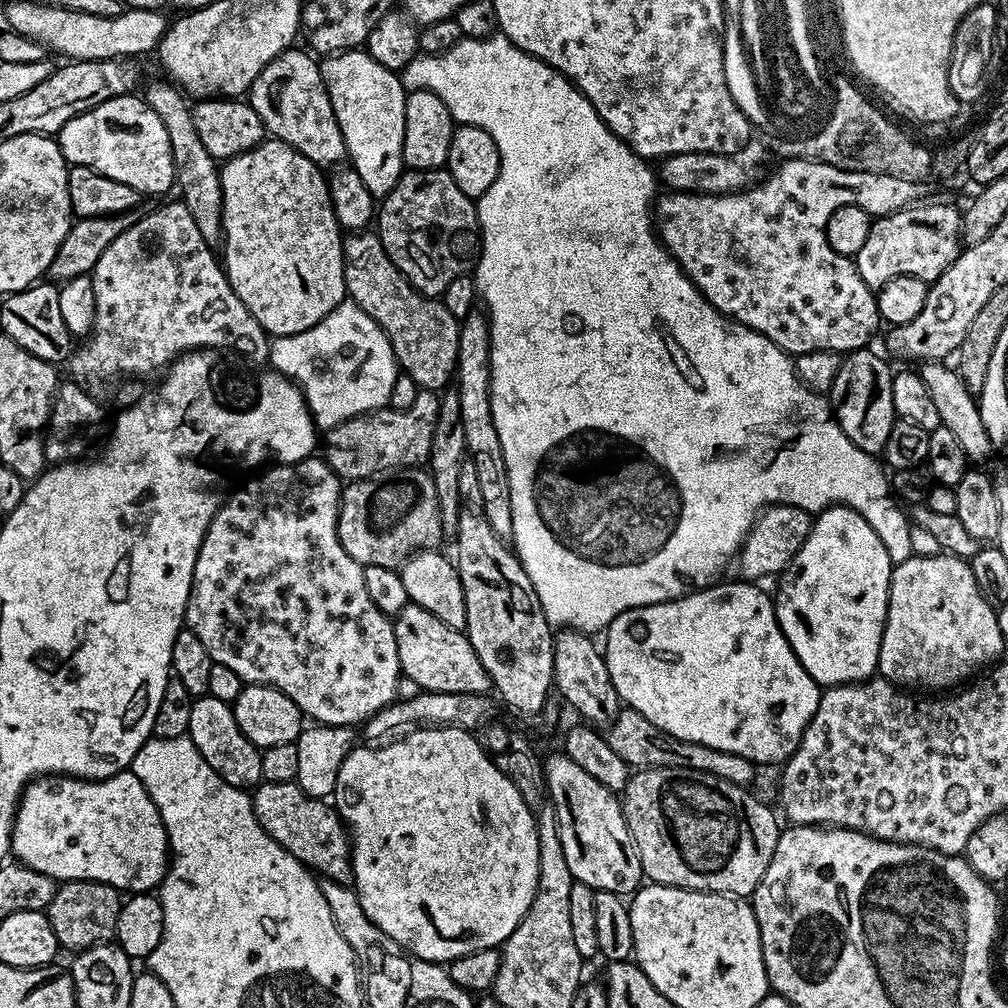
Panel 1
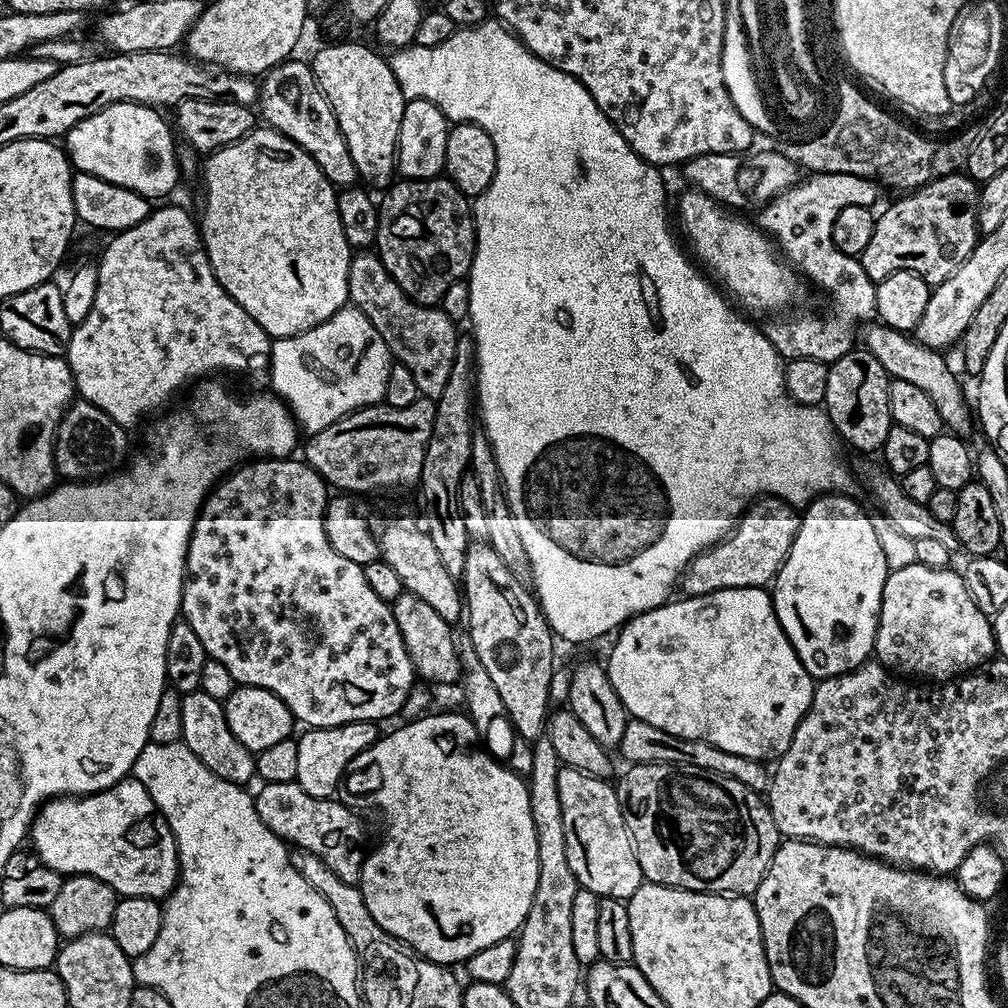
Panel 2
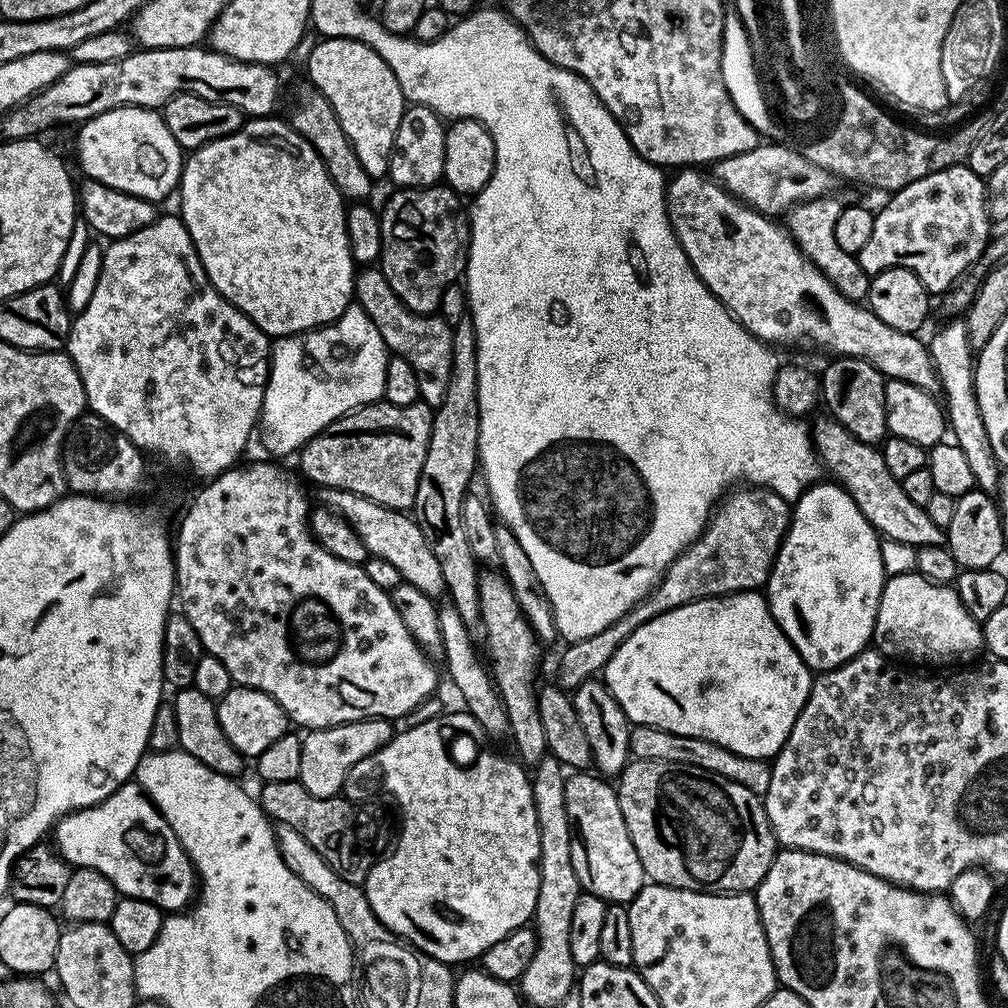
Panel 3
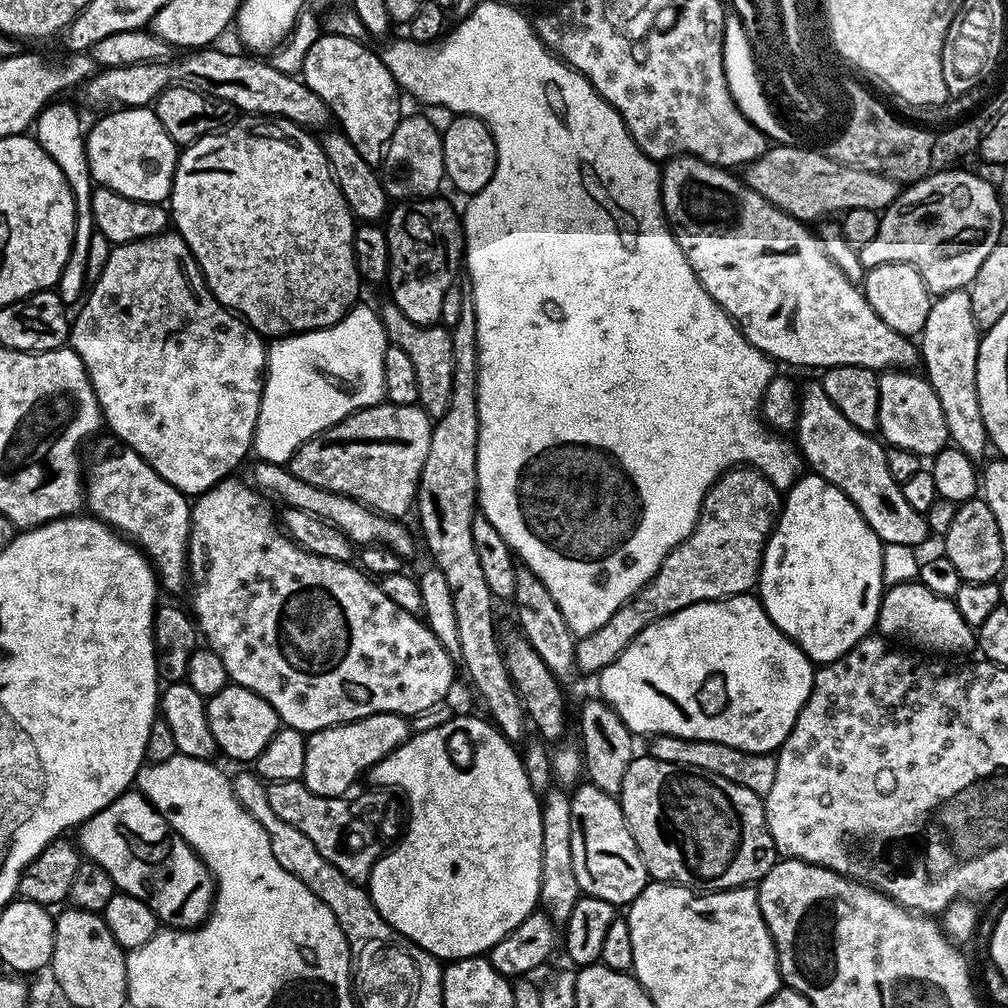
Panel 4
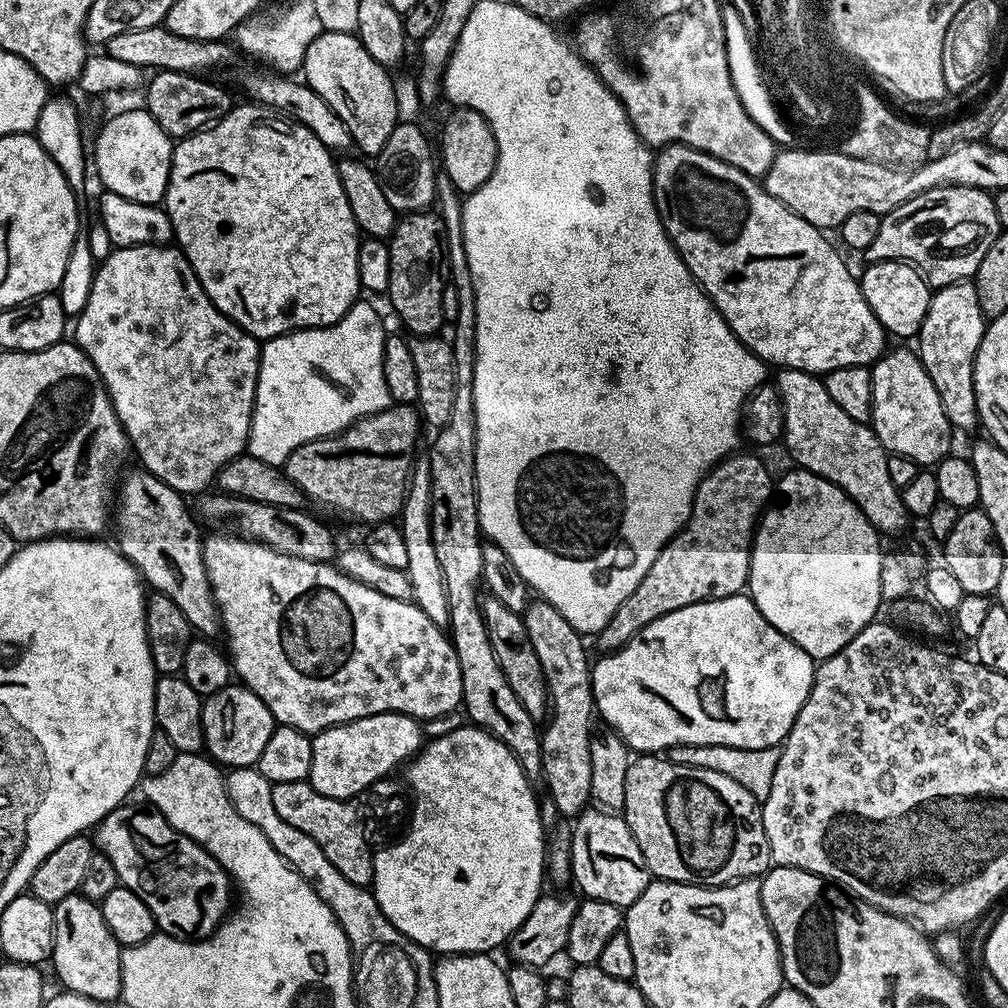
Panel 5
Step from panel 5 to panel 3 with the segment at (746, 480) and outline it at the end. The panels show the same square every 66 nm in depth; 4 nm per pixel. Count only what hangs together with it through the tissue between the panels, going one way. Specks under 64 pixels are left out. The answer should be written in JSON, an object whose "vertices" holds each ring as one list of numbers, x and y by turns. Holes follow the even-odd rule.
{"vertices":[[740,486,729,491,717,503,708,525,698,539,664,571,660,583,639,600,618,622,590,634,590,638,571,641,560,656,555,683,565,690,575,690,582,682,599,677,604,667,614,658,614,650,638,626,650,622,663,612,686,606,708,596,728,596,732,592,755,592,763,589,772,573,772,564,780,544,792,527,792,508,774,490,759,486]]}

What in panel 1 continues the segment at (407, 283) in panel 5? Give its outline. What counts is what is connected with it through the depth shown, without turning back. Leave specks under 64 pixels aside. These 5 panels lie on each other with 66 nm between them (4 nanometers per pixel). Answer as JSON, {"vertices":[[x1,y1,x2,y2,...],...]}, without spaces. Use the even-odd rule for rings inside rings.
{"vertices":[[408,168,378,204,378,235,394,266,423,296,443,297,454,278,475,265,480,250,477,201,458,190,444,168]]}

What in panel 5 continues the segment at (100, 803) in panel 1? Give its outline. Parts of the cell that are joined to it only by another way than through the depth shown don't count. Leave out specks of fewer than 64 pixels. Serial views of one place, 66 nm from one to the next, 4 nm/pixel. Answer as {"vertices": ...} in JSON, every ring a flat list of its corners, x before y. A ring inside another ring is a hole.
{"vertices":[[128,807,115,808,96,825,95,847,110,858,121,885,150,906,163,935,193,942,208,939,233,907,234,885,227,870,198,842,174,830,159,812]]}

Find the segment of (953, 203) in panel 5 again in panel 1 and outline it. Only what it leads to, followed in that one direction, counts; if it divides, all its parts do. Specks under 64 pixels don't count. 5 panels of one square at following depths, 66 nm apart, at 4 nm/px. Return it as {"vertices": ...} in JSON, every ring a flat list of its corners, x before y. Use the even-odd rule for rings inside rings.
{"vertices":[[916,202,888,216,873,219,870,234,866,234,866,242,854,258,854,270,860,275,865,289,879,290,899,276,913,276,931,282,956,261,956,255,962,250,961,209,952,204,924,203]]}

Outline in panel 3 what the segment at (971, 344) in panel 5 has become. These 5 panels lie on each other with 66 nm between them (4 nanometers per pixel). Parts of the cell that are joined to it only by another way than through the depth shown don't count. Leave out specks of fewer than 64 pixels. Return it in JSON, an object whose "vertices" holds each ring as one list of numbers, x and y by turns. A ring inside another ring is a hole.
{"vertices":[[956,318,953,324,940,328,927,341,928,352,936,367,940,379,942,407,946,413,946,424,950,429,951,439,966,454,970,470,976,479,976,488,989,494,999,493,1002,465,990,446,990,434,986,434,986,422,982,422,982,410,976,397,976,373,974,371,974,353,963,319]]}

